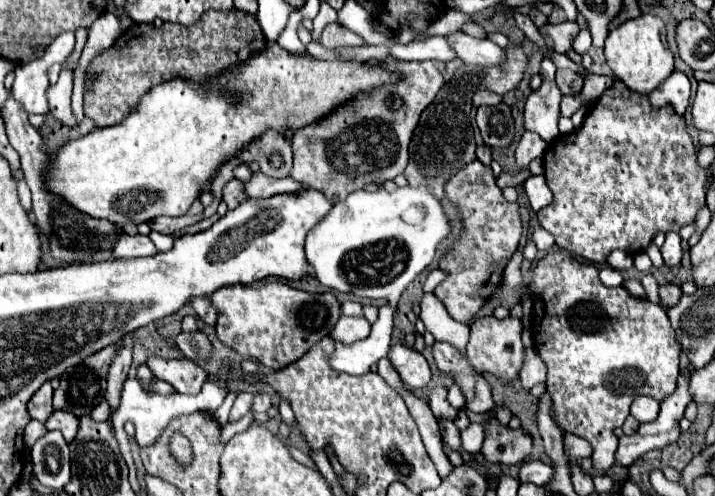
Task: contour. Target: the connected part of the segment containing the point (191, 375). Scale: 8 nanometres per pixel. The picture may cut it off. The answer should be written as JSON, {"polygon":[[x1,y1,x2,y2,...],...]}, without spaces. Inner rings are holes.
{"polygon":[[160,357,148,359,148,367,154,371,154,375,162,381,168,381,178,389,178,393,188,393,196,395,200,393,204,381,206,381,206,371,200,369,196,363,182,359,182,361,166,361]]}

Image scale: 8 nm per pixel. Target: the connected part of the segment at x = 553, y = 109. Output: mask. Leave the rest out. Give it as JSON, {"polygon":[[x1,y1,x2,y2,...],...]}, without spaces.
{"polygon":[[540,29,540,35,546,41,548,53,544,55,544,61,540,67,542,85,528,95,526,105,524,105,524,127,526,131,538,133,546,143,552,143,560,135,558,117,560,117,562,93,558,95,558,85,554,81,556,65,550,59,550,55,554,53,554,43,546,35,546,31]]}

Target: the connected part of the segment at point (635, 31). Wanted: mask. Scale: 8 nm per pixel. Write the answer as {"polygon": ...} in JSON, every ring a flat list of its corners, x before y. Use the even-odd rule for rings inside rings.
{"polygon":[[640,15,610,31,604,45,604,57,614,75,624,81,630,91,636,91,640,95,654,91,660,81,664,81,674,71,674,55,670,53,666,43,664,23,656,15]]}

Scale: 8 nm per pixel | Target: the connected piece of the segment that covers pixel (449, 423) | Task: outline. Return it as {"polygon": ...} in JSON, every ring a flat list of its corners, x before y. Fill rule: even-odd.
{"polygon":[[440,419,438,425,440,425,442,441,448,443,450,447,454,447,454,449,460,449,460,431,458,431,458,427,454,425,454,421,452,421,452,419]]}

